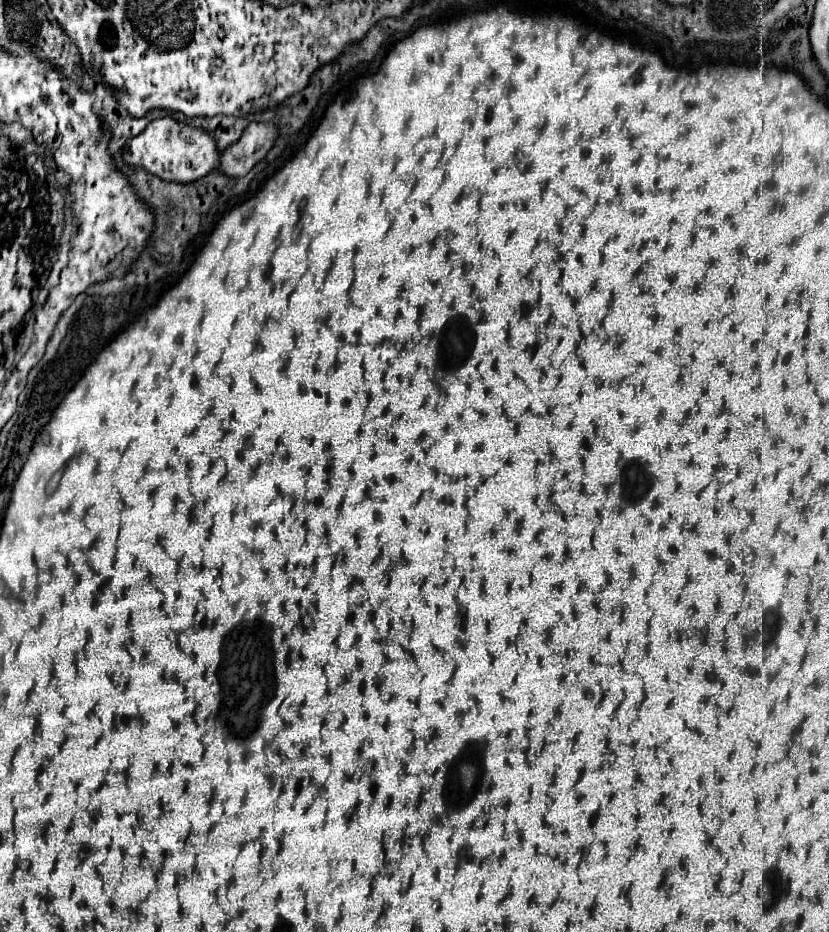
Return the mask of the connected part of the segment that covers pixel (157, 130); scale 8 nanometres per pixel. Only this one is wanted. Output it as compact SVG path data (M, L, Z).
M161 117L151 121L137 137L127 139L123 159L129 165L145 167L149 173L163 181L193 183L219 165L219 151L215 147L215 137L211 137L207 129L179 123L173 117Z

